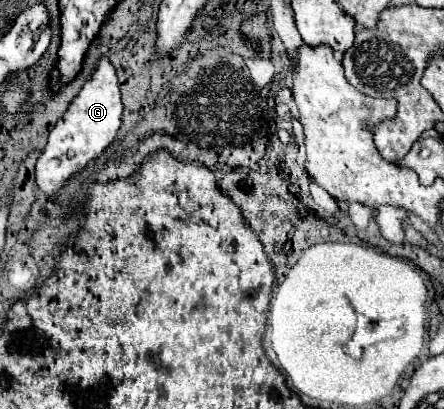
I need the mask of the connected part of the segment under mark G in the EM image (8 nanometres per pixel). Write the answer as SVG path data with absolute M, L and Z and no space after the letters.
M102 57L90 79L82 85L76 99L70 103L64 117L50 131L48 143L36 163L36 183L46 195L56 195L64 181L84 169L92 159L96 159L114 139L120 129L122 119L122 101L118 89L116 69L108 57Z

